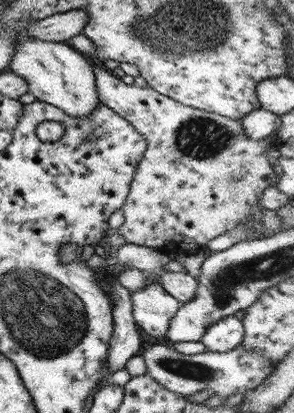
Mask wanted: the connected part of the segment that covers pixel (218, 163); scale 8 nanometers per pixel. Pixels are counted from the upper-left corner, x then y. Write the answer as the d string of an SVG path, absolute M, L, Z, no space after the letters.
M95 61L90 62L92 67L92 72L94 73L94 82L96 85L96 95L98 95L98 100L104 106L110 108L114 111L120 118L123 118L132 125L146 140L146 148L140 162L137 162L136 171L132 175L132 180L128 183L128 193L126 193L125 203L121 207L122 212L124 212L124 222L115 232L118 236L124 238L124 242L130 242L130 244L138 244L138 246L148 246L148 248L156 248L158 250L163 250L170 254L183 253L184 255L193 255L199 251L204 251L206 242L212 240L212 238L224 234L226 231L234 229L237 225L244 222L245 218L251 214L256 208L261 194L264 190L267 190L273 185L273 181L276 179L277 170L273 161L266 157L266 152L268 152L268 146L273 143L268 140L268 138L256 140L248 138L244 135L242 131L242 125L240 121L232 120L224 116L213 112L204 112L203 110L198 110L192 107L184 106L166 95L161 95L160 93L152 90L148 87L138 87L137 85L124 84L121 79L112 76L112 73L108 69L104 69L99 63Z

